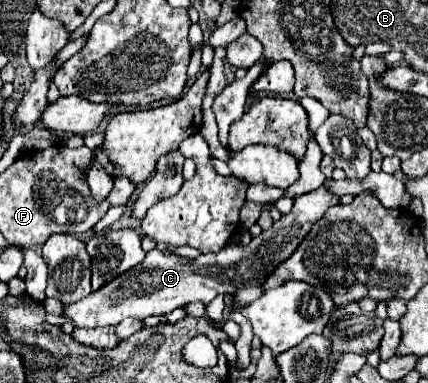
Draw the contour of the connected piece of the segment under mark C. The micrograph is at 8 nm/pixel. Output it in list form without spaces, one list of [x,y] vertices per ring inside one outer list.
[[[319,187],[305,195],[295,197],[293,209],[287,215],[281,215],[267,231],[259,237],[253,237],[249,245],[229,243],[219,253],[201,253],[197,259],[185,259],[181,255],[169,255],[159,249],[153,249],[141,261],[141,267],[125,271],[119,279],[105,283],[105,287],[93,291],[77,303],[63,303],[63,317],[71,319],[73,327],[105,327],[117,325],[125,317],[145,319],[149,315],[165,315],[177,307],[183,307],[193,301],[209,303],[219,293],[235,295],[239,289],[261,285],[261,279],[267,279],[289,255],[299,247],[301,239],[309,233],[313,223],[317,223],[323,213],[337,205],[339,197],[327,187]]]

